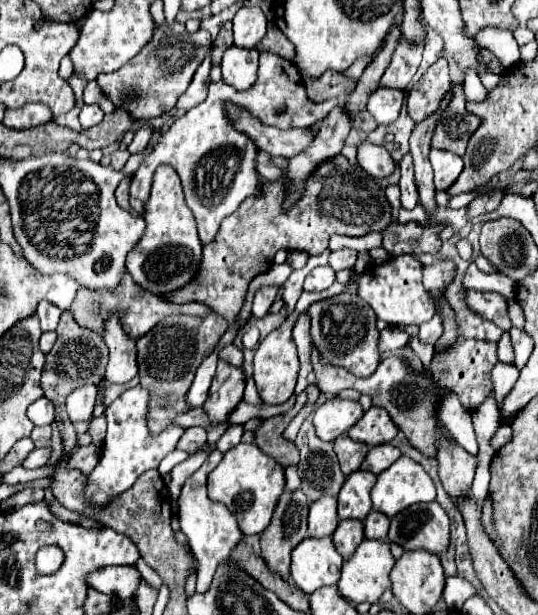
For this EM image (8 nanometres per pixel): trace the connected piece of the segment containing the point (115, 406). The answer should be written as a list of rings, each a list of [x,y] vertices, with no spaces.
[[[140,385],[124,391],[114,403],[106,407],[108,431],[104,439],[104,447],[100,453],[100,461],[94,471],[88,475],[90,485],[86,487],[86,499],[96,505],[108,505],[122,491],[130,489],[134,481],[148,469],[158,467],[158,463],[174,449],[180,435],[184,433],[180,427],[168,426],[158,437],[152,437],[146,429],[146,405],[148,391]]]

